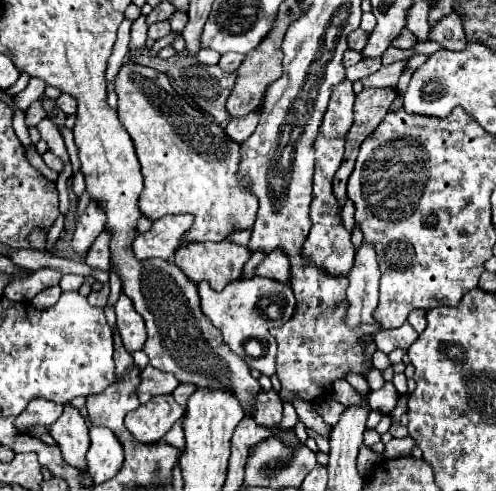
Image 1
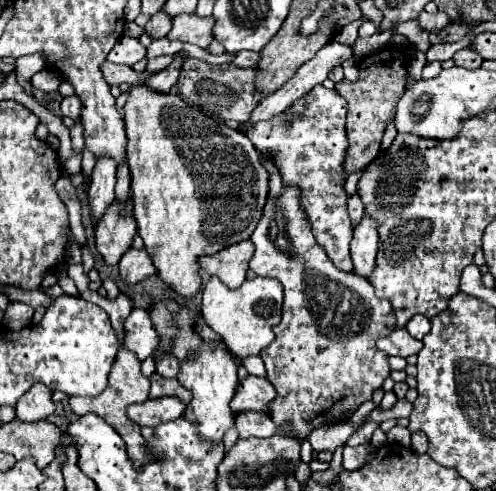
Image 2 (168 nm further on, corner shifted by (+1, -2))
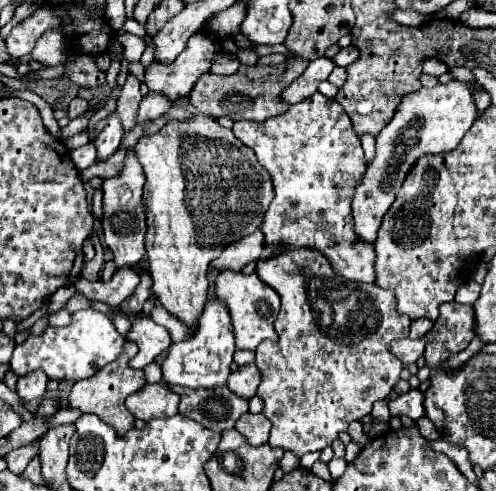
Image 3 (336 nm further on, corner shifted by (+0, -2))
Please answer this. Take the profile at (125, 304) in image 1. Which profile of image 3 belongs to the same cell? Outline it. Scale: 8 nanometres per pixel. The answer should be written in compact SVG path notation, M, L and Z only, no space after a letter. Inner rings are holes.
M139 318L133 322L133 330L127 334L127 340L133 340L139 346L135 358L129 360L131 368L143 368L161 356L169 346L171 338L165 326L155 324L151 318Z

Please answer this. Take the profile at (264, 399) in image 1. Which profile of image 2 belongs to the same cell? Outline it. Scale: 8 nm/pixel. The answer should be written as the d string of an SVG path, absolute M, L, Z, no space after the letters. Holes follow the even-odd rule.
M248 376L242 380L236 388L236 394L230 402L230 408L234 412L244 412L244 410L256 410L260 414L268 414L268 406L276 398L276 388L266 380L258 376Z

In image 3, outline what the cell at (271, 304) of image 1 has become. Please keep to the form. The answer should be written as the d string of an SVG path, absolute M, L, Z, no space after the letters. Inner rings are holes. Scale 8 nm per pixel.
M223 270L217 276L215 292L229 306L237 348L255 350L259 346L259 342L263 342L263 340L277 340L273 322L277 318L281 300L279 300L279 294L273 288L265 286L265 282L261 282L255 272L243 274L243 272L233 272L233 270Z

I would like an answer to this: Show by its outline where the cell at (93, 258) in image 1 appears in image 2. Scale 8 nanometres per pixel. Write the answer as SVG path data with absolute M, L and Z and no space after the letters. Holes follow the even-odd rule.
M114 202L114 204L106 210L104 218L98 222L94 236L96 236L96 250L98 250L98 254L104 258L104 262L106 262L108 266L116 266L116 264L120 262L122 254L132 246L132 238L136 236L136 220L134 220L134 216L132 216L132 204L128 204L128 214L122 216L118 204Z

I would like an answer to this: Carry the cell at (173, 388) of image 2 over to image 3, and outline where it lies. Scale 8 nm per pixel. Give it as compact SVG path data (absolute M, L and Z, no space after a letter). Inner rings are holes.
M171 386L181 396L179 414L193 418L201 426L223 432L235 428L235 422L249 410L249 402L233 394L227 386L217 390L193 390L183 386Z

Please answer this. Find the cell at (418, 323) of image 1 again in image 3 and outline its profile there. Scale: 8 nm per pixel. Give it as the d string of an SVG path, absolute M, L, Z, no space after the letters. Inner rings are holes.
M417 318L411 322L409 338L423 338L431 328L433 328L433 322L429 318Z

